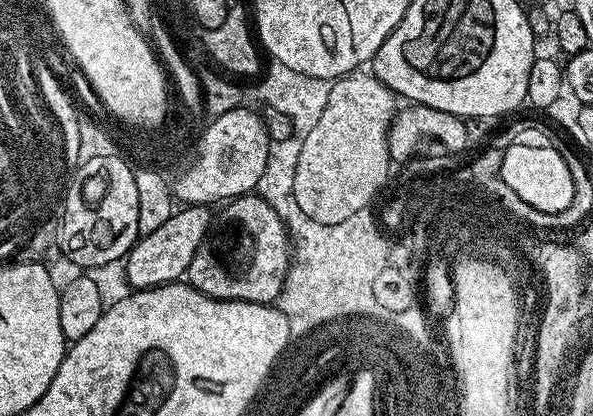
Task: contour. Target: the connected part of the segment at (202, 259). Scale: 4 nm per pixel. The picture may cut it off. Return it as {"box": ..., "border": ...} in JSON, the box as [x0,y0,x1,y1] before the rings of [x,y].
{"box":[188,195,292,305],"border":[[[239,195],[237,199],[229,200],[221,208],[223,211],[219,215],[217,212],[213,216],[210,234],[202,242],[200,249],[196,249],[196,257],[192,257],[188,272],[190,286],[200,293],[213,299],[235,299],[259,305],[267,305],[266,303],[283,294],[284,284],[292,271],[292,238],[285,221],[277,215],[274,203],[259,195]]]}

